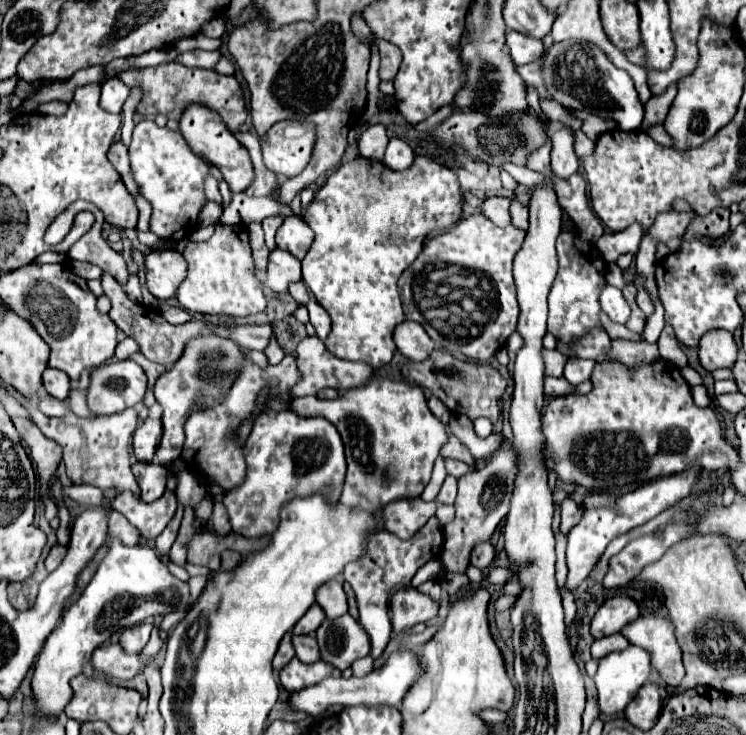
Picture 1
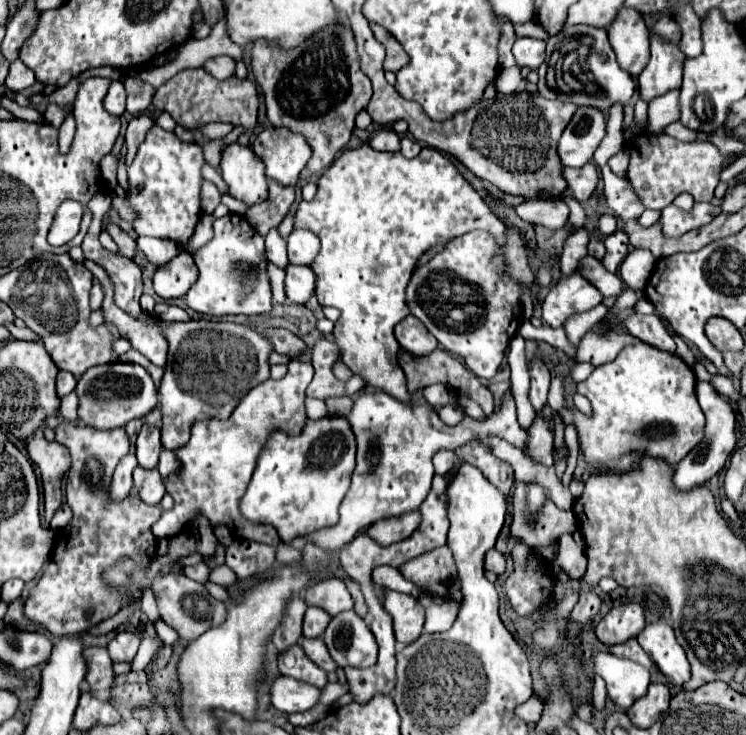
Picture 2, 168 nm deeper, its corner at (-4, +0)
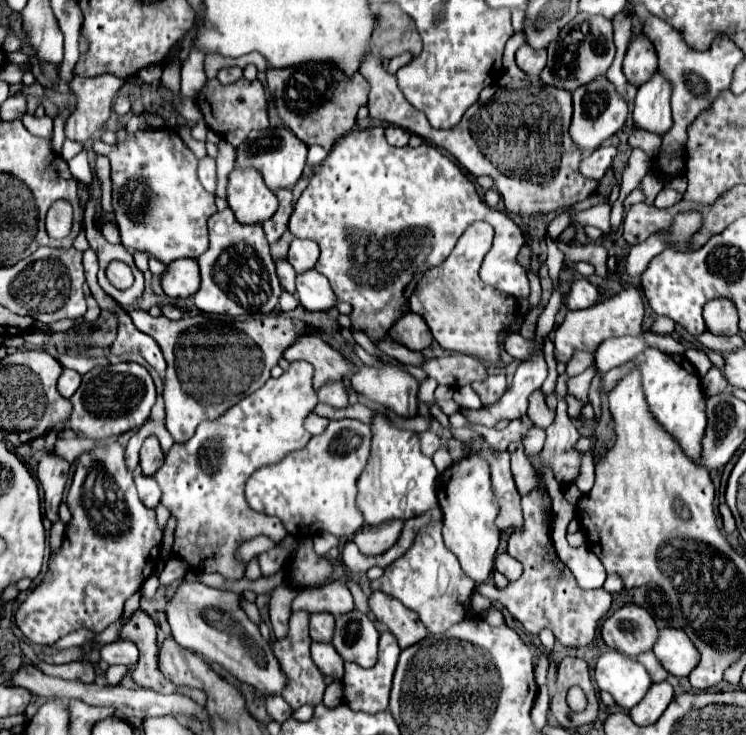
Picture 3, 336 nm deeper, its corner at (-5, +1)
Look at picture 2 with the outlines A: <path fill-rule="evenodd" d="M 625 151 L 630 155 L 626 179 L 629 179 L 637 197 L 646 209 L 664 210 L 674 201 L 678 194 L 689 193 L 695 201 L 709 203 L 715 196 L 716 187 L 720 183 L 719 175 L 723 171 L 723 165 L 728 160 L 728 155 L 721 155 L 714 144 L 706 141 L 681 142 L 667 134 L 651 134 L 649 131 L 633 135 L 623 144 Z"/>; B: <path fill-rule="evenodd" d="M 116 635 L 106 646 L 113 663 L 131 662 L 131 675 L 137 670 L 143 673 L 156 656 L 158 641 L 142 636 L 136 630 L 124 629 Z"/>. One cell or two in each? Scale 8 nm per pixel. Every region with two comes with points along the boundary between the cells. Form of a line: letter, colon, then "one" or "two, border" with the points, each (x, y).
A: one
B: two, border (143, 636), (137, 649), (131, 661)

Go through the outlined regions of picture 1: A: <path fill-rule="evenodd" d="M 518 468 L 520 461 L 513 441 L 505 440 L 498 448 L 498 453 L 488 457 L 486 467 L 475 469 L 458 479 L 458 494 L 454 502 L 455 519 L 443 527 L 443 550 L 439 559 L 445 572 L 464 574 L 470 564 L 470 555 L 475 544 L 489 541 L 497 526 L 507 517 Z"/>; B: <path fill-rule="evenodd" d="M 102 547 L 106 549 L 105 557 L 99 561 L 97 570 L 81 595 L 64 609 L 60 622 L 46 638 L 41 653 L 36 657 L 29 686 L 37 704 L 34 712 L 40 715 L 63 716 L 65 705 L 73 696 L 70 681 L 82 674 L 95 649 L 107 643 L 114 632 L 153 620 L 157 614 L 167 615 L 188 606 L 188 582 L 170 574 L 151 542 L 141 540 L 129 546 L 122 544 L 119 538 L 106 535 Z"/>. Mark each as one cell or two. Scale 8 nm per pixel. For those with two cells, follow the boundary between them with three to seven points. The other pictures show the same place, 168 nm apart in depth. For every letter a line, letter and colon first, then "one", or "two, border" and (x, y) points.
A: one
B: one

